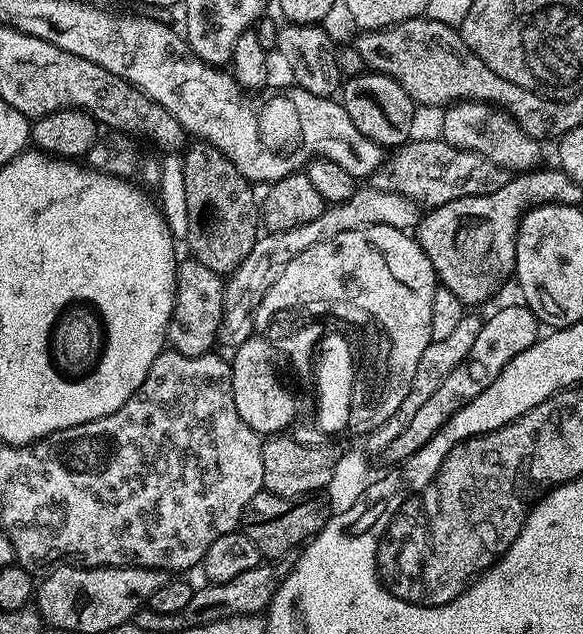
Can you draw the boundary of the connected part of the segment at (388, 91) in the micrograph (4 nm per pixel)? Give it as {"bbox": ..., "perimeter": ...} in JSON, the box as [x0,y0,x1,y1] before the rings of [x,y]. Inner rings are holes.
{"bbox":[340,73,416,149],"perimeter":[[[361,73],[356,76],[347,78],[340,88],[340,102],[344,109],[348,111],[348,115],[352,119],[356,128],[364,133],[365,137],[376,142],[383,149],[397,149],[405,147],[407,143],[411,142],[414,131],[414,110],[416,104],[414,100],[408,97],[408,93],[404,93],[404,89],[396,80],[387,75],[380,75],[377,73]]]}

